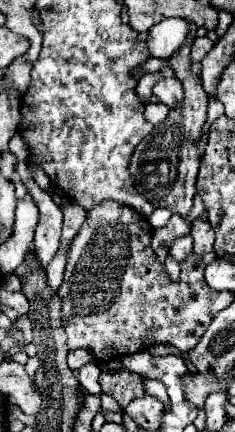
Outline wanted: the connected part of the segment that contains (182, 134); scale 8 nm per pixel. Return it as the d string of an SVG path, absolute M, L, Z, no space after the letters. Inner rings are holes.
M187 21L191 25L191 41L175 57L169 59L169 67L175 71L175 77L183 83L185 97L179 107L171 109L167 119L137 145L133 157L131 157L131 175L135 177L137 191L153 203L153 207L169 207L173 213L187 217L187 213L193 207L193 197L197 193L195 189L195 177L201 163L201 153L197 149L197 141L203 137L203 125L207 121L207 93L201 85L201 77L191 73L191 45L195 41L197 25Z

